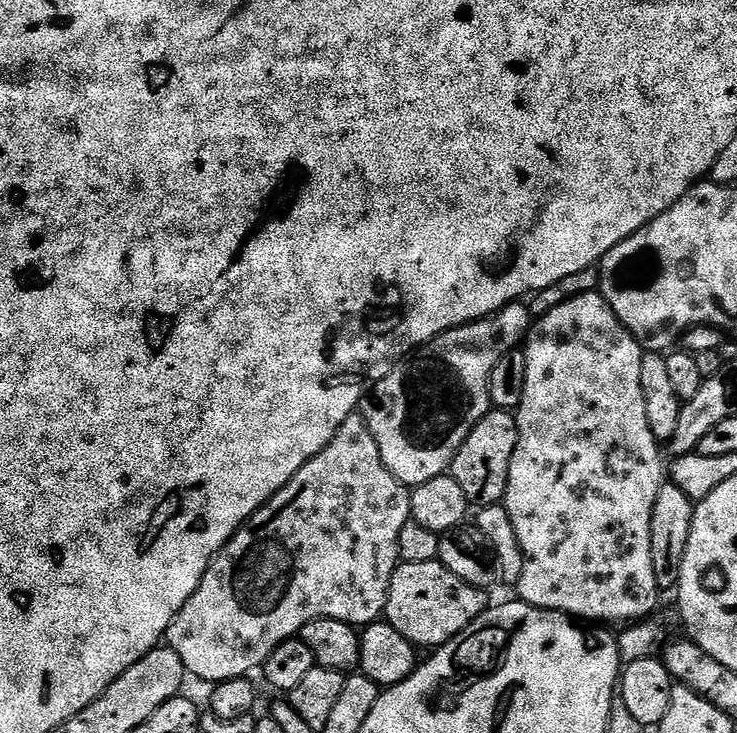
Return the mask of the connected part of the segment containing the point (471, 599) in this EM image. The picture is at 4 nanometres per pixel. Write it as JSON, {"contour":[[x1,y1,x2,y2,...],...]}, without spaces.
{"contour":[[439,559,413,564,401,563,390,582,390,594,384,607,384,616,386,623,394,626,394,630,398,630,398,634,402,634,402,638,406,638,417,649,435,650,453,640,458,634,462,634,466,626,470,626,483,612,488,611,490,607,488,594,485,589,462,582,458,574,450,574,450,570,446,570,446,566,442,566]]}

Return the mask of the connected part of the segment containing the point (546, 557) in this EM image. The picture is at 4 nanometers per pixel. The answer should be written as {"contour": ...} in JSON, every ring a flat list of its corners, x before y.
{"contour":[[599,291,591,292,590,294,578,294,578,298,570,298,570,302,562,302,562,306,554,306,554,310,550,310,550,314,539,317,531,325,522,351,526,358,526,394,522,394,520,407,515,409,514,412,516,425,520,433,518,434,518,446,514,450,514,458,510,458,508,489,502,501,504,509,510,514,510,522,514,522,514,534,518,534,518,542,524,551,522,578,515,584,514,592,520,595,517,597,525,604,529,604,535,608,541,608,543,612,562,612,564,615,573,617,580,622,585,622,584,620,596,620,592,622,599,622,604,626,616,626,612,624,627,626,633,622,649,619,655,613,652,611,655,610,656,603,659,602,660,596,662,596,662,589,658,586,658,582,654,576,654,554,652,553,652,543,650,542,650,522,654,514,654,502,658,502,658,490,662,490,662,486,666,483,666,460,664,464,663,458,660,457,660,448,662,452,661,441,654,438,654,434,650,430,650,422,646,418,646,398,642,394,642,358,646,353,640,347,640,343,626,330,626,326,622,326,622,322,614,314,614,310,610,310,606,298,600,295]]}

